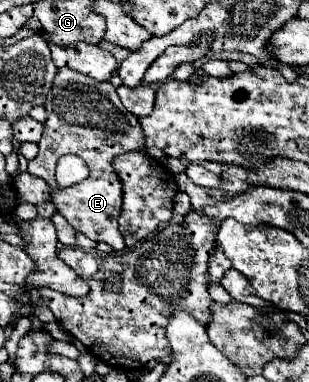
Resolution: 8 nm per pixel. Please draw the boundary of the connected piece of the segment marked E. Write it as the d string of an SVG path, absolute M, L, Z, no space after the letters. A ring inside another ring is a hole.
M59 69L49 91L49 99L45 101L45 111L47 121L39 141L39 155L29 161L29 173L43 177L49 183L53 189L53 201L71 227L85 233L93 241L103 241L115 251L123 251L125 243L117 227L123 203L123 183L113 171L113 159L129 151L145 151L145 135L139 117L123 107L115 87L109 81L97 83L95 79L69 69ZM69 153L81 157L91 173L85 181L61 189L55 181L55 167L57 159Z

